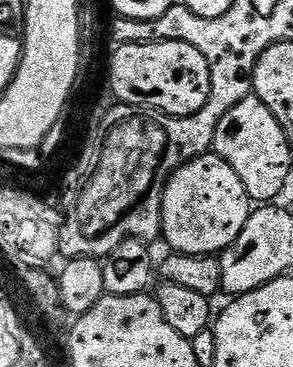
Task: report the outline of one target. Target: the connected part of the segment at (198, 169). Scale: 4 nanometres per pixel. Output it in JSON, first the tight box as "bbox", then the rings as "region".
{"bbox":[162,155,251,256],"region":[[[198,155],[181,164],[169,177],[166,192],[163,195],[162,231],[164,241],[169,242],[168,250],[179,255],[216,255],[220,256],[233,242],[239,233],[243,233],[243,225],[247,225],[247,217],[251,210],[251,200],[243,189],[243,181],[239,181],[235,169],[227,165],[216,155]]]}

